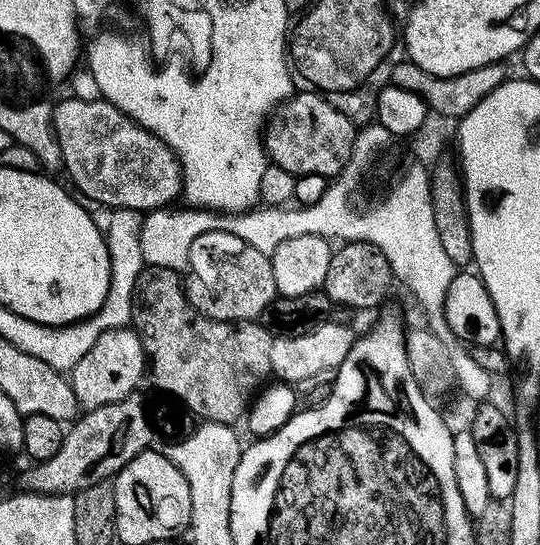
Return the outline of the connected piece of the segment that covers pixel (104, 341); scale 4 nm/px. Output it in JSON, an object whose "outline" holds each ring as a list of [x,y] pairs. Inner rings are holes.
{"outline":[[[125,327],[123,329],[111,329],[103,333],[78,359],[78,363],[70,370],[70,380],[72,390],[77,402],[85,410],[97,409],[110,403],[118,403],[122,399],[133,396],[140,385],[140,380],[146,377],[146,354],[144,351],[144,341],[135,328]]]}

